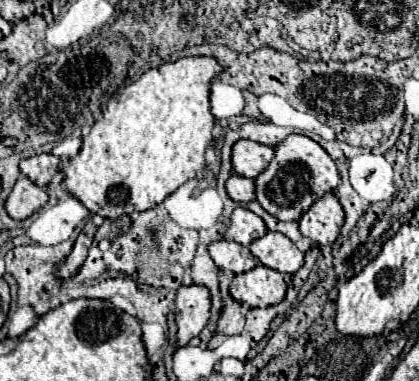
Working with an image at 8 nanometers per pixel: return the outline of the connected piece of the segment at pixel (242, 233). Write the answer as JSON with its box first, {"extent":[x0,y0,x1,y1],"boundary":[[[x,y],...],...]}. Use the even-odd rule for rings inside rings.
{"extent":[226,206,268,246],"boundary":[[[238,206],[234,212],[232,212],[232,224],[226,232],[226,238],[242,244],[242,246],[248,246],[252,240],[264,236],[268,232],[266,224],[262,222],[262,218],[258,218],[254,212],[250,212],[248,208],[242,208]]]}

